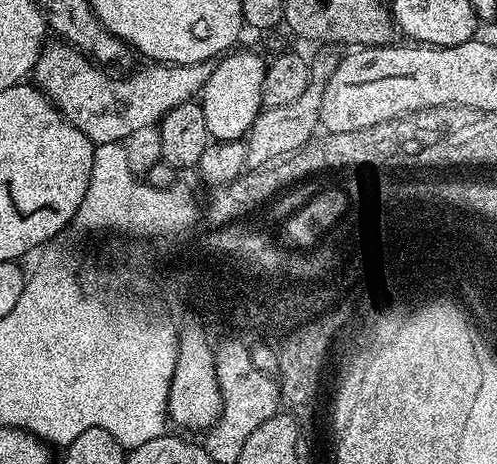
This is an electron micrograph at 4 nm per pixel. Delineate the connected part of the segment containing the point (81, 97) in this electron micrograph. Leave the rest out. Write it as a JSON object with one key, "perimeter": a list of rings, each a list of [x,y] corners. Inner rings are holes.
{"perimeter":[[[57,43],[51,47],[43,48],[42,54],[38,57],[38,62],[34,64],[34,71],[32,74],[32,81],[37,88],[41,89],[45,93],[46,98],[52,102],[55,109],[59,109],[61,113],[66,116],[71,123],[86,136],[89,141],[94,142],[95,145],[103,145],[104,143],[112,143],[113,141],[122,143],[126,137],[132,135],[134,131],[139,131],[140,128],[152,128],[161,122],[164,115],[168,115],[168,111],[172,111],[172,107],[180,107],[180,103],[185,101],[193,101],[201,94],[203,87],[206,85],[208,75],[214,70],[214,61],[201,61],[200,63],[192,63],[191,65],[167,65],[165,63],[146,63],[143,69],[138,69],[130,78],[126,77],[113,77],[113,72],[107,71],[103,66],[90,60],[86,54],[81,53],[78,49],[73,49],[71,45],[65,43]]]}

